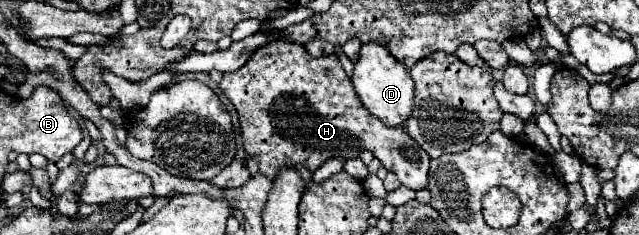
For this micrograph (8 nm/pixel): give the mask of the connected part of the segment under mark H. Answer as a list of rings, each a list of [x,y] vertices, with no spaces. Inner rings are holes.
[[[275,38],[259,46],[237,72],[223,74],[219,88],[239,114],[245,156],[255,158],[259,174],[269,180],[281,168],[303,164],[315,172],[329,158],[349,160],[369,150],[387,170],[399,174],[397,178],[407,188],[427,186],[427,152],[403,126],[389,128],[367,112],[335,54],[313,58],[303,44]],[[327,68],[331,74],[325,74]]]

